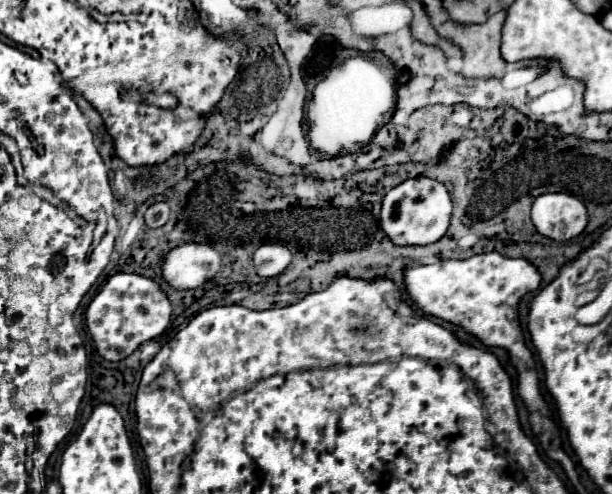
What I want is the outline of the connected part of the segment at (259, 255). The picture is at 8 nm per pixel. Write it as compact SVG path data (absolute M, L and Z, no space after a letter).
M260 245L254 251L254 263L260 277L276 277L280 275L292 261L292 253L284 245Z

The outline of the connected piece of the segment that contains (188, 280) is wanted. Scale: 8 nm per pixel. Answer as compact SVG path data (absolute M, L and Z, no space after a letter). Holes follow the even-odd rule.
M184 243L170 249L162 261L162 279L174 289L196 289L220 271L220 253L206 243ZM176 269L176 277L174 277Z

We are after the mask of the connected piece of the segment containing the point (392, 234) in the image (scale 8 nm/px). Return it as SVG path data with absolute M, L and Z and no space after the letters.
M414 177L392 187L380 213L380 225L396 245L428 245L444 237L452 215L452 197L444 183L430 177Z

